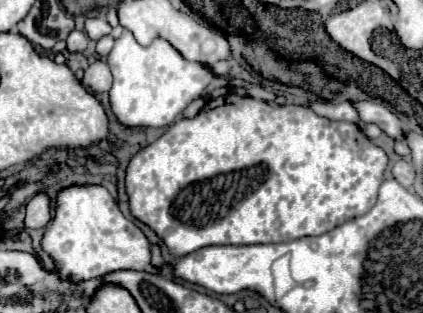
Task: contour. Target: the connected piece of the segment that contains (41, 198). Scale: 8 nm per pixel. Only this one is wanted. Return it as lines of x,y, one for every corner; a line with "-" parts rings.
44,191
36,193
26,207
26,225
28,227
46,227
52,221
52,197

